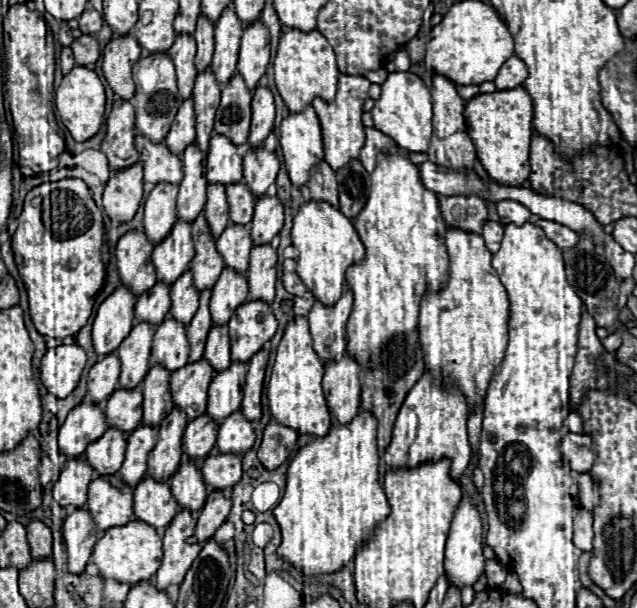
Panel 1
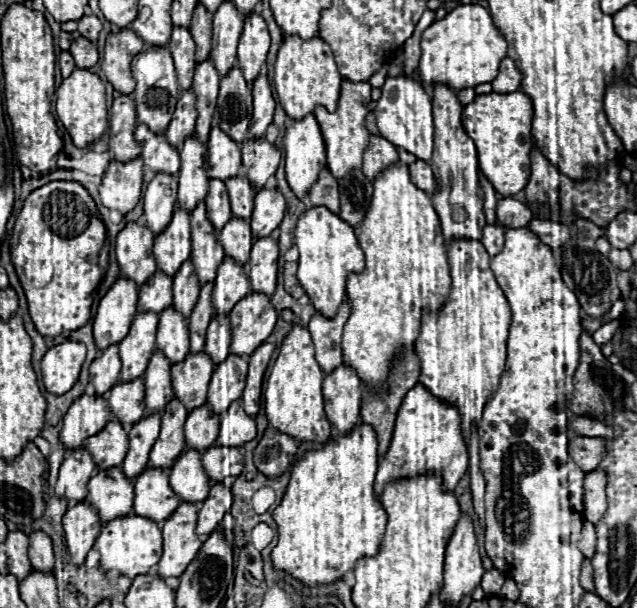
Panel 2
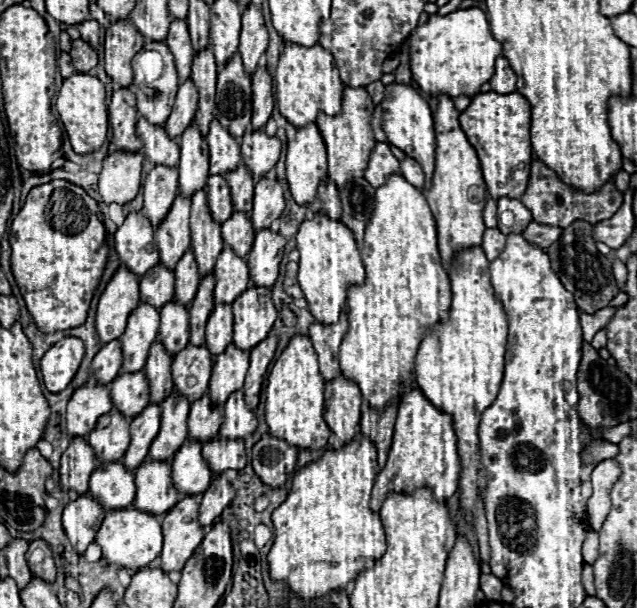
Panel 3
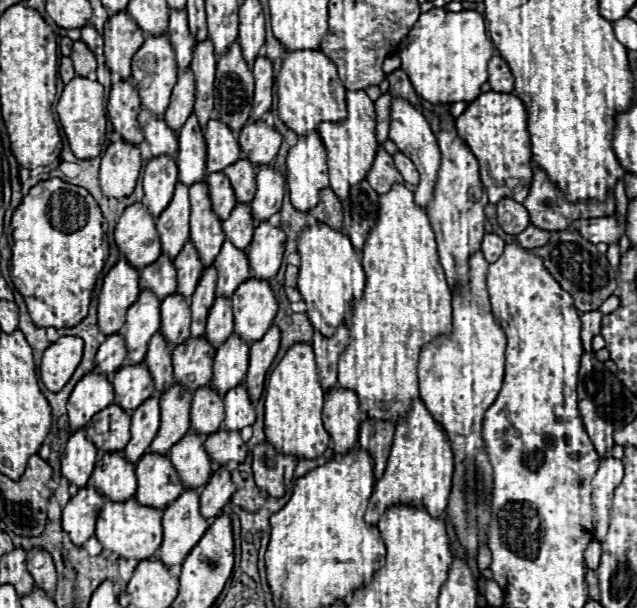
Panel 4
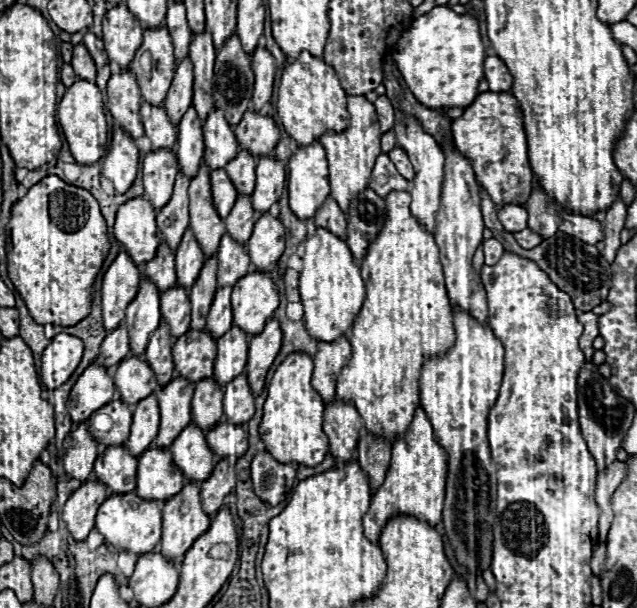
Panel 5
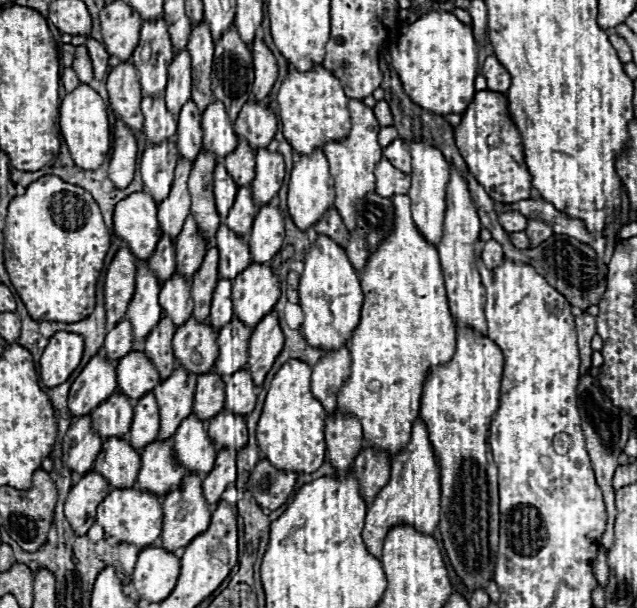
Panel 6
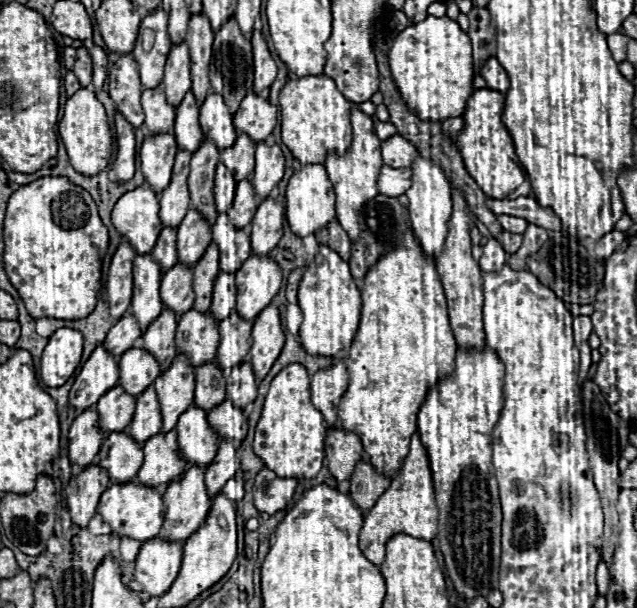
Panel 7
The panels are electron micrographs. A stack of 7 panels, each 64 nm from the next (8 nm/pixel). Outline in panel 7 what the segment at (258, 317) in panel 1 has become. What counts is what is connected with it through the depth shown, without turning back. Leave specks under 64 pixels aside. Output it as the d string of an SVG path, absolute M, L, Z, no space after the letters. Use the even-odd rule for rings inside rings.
M250 256L236 272L236 312L244 320L254 320L278 294L282 272L270 258Z

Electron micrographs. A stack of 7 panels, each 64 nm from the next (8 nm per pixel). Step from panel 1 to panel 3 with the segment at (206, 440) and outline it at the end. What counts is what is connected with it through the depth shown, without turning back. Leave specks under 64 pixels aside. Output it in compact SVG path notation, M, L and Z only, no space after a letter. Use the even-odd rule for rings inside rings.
M202 396L190 406L188 438L194 442L210 442L218 436L224 408L216 406L208 396Z

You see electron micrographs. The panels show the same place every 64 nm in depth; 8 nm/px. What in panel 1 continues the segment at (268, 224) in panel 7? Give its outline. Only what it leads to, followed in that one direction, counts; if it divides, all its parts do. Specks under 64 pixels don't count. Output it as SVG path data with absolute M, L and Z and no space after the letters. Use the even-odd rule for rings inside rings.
M256 246L250 254L248 266L248 300L262 298L262 302L272 304L274 300L274 284L276 284L276 250L272 246Z

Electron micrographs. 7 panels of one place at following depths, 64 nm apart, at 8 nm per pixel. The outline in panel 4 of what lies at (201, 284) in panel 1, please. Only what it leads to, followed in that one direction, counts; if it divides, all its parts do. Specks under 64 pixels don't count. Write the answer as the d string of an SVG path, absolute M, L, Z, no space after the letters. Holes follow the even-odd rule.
M206 182L190 186L190 204L192 204L190 238L198 250L202 266L208 268L222 248L224 232L222 232L222 222L216 218L216 214L210 208Z

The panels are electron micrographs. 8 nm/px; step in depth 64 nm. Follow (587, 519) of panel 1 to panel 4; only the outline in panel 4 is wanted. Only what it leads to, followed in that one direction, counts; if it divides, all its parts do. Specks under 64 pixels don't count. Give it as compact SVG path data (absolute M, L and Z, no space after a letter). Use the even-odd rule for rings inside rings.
M590 540L590 546L586 548L586 554L584 554L584 558L586 558L586 566L592 568L592 570L596 570L598 564L600 564L600 554L602 554L600 542L598 542L598 540Z

